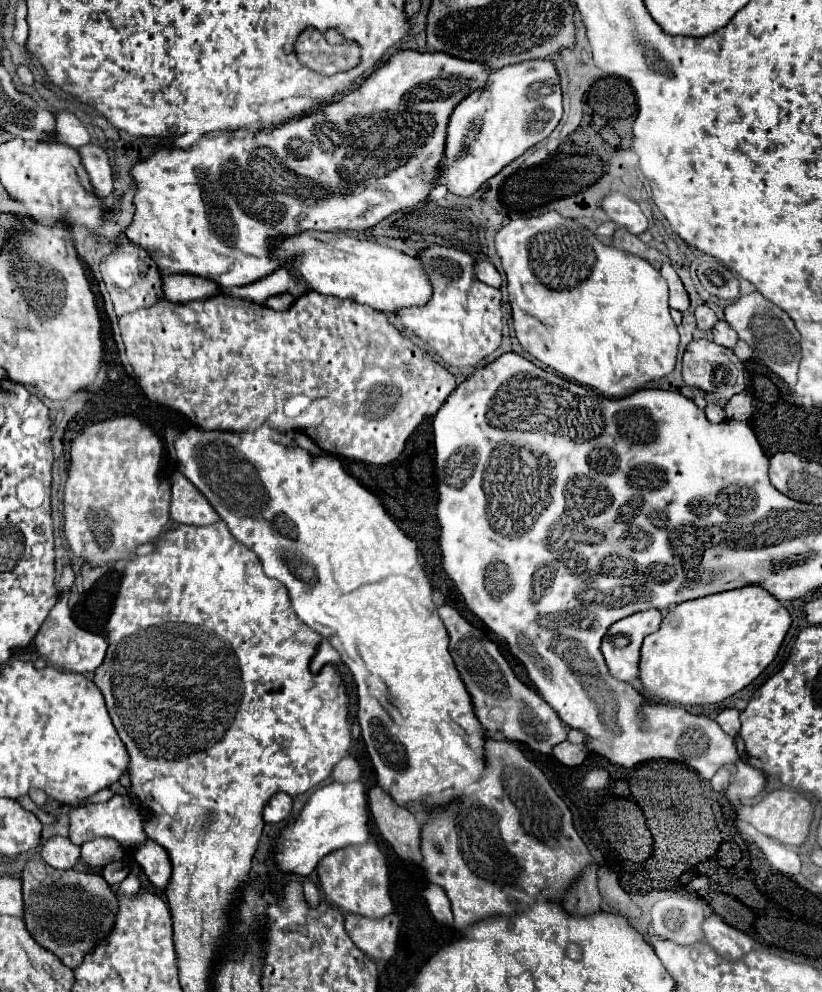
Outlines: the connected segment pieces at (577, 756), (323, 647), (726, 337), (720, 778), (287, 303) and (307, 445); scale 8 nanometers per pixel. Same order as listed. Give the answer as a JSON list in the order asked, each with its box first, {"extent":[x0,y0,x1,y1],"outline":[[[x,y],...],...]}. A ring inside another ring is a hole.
[{"extent":[552,742,588,766],"outline":[[[560,742],[552,748],[552,754],[566,766],[580,766],[584,758],[588,756],[588,750],[584,744],[570,744],[570,742]]]},{"extent":[310,640,342,672],"outline":[[[322,640],[322,642],[320,642],[320,650],[318,650],[318,654],[314,656],[310,668],[312,668],[312,672],[318,672],[324,664],[340,664],[340,662],[342,662],[342,658],[340,658],[338,652],[330,646],[330,642],[328,642],[328,640]]]},{"extent":[712,320,738,348],"outline":[[[718,320],[718,324],[712,328],[714,332],[714,342],[722,344],[726,348],[734,348],[738,342],[738,334],[734,332],[734,328],[730,328],[730,324],[726,324],[726,320]]]},{"extent":[710,770,730,792],"outline":[[[718,770],[716,776],[710,780],[710,784],[712,784],[712,788],[716,792],[724,792],[728,788],[728,784],[730,784],[730,772],[728,770]]]},{"extent":[266,292,294,310],"outline":[[[282,292],[278,296],[270,296],[270,300],[266,300],[266,306],[270,306],[272,310],[288,310],[294,302],[294,296]]]},{"extent":[294,432,322,454],"outline":[[[294,432],[294,442],[296,442],[300,448],[304,448],[306,452],[310,452],[310,454],[322,454],[322,450],[320,450],[306,434],[302,434],[302,432]]]}]

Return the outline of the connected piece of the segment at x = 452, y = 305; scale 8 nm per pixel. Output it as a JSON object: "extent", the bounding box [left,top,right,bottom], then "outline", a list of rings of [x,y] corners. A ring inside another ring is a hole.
{"extent":[396,244,502,368],"outline":[[[430,244],[424,250],[420,250],[416,254],[416,258],[422,262],[422,268],[426,272],[426,276],[430,276],[430,284],[432,284],[432,298],[422,306],[422,308],[404,308],[402,312],[396,314],[398,322],[414,332],[424,344],[432,346],[436,350],[436,354],[450,366],[456,368],[466,368],[466,366],[474,366],[478,364],[482,358],[490,356],[502,342],[502,312],[500,312],[500,300],[502,294],[496,288],[490,288],[486,284],[482,284],[476,274],[474,274],[474,266],[476,260],[474,256],[470,256],[464,250],[458,248],[448,248],[448,246],[438,246],[438,244]]]}

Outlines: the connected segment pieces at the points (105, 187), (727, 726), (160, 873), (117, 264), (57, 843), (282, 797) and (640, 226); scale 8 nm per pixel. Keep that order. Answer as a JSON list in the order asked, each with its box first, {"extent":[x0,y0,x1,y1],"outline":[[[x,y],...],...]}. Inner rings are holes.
[{"extent":[78,144,112,198],"outline":[[[84,144],[78,148],[78,154],[82,158],[82,164],[86,172],[90,174],[90,182],[96,188],[96,194],[100,198],[106,198],[112,192],[112,166],[108,160],[108,154],[98,144]]]},{"extent":[716,708,740,736],"outline":[[[734,708],[720,712],[720,714],[716,716],[716,722],[722,726],[722,730],[724,730],[724,732],[728,732],[728,734],[732,734],[732,736],[736,736],[736,734],[738,734],[738,730],[740,730],[738,710],[734,710]]]},{"extent":[134,840,172,892],"outline":[[[146,840],[146,844],[142,844],[134,850],[134,860],[142,866],[142,870],[154,884],[154,888],[158,892],[164,892],[166,886],[170,884],[170,876],[172,876],[172,864],[170,864],[168,852],[160,844]]]},{"extent":[100,242,162,316],"outline":[[[132,242],[120,244],[110,256],[102,260],[100,270],[118,316],[136,312],[140,308],[148,308],[162,298],[162,276],[156,264],[150,260],[148,252],[138,248],[138,244],[132,244]]]},{"extent":[40,836,80,870],"outline":[[[52,836],[50,840],[44,842],[40,856],[46,860],[46,864],[50,864],[52,868],[58,870],[68,870],[74,868],[78,858],[80,858],[80,846],[72,844],[68,838],[64,836]]]},{"extent":[264,792,292,824],"outline":[[[280,792],[280,794],[274,794],[270,798],[270,802],[266,804],[266,808],[264,808],[264,820],[276,824],[276,822],[286,820],[290,816],[290,812],[292,812],[292,798],[288,794]]]},{"extent":[602,192,648,234],"outline":[[[610,192],[602,200],[602,208],[612,222],[616,222],[618,226],[626,226],[632,234],[642,234],[648,226],[640,206],[620,192]]]}]

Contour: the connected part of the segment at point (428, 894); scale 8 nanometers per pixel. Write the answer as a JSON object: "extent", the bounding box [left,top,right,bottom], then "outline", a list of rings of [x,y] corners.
{"extent":[424,884,454,924],"outline":[[[428,884],[428,888],[424,890],[424,898],[426,898],[428,908],[430,908],[436,922],[442,922],[442,924],[452,924],[454,922],[450,900],[448,900],[444,888],[438,888],[436,884]]]}

